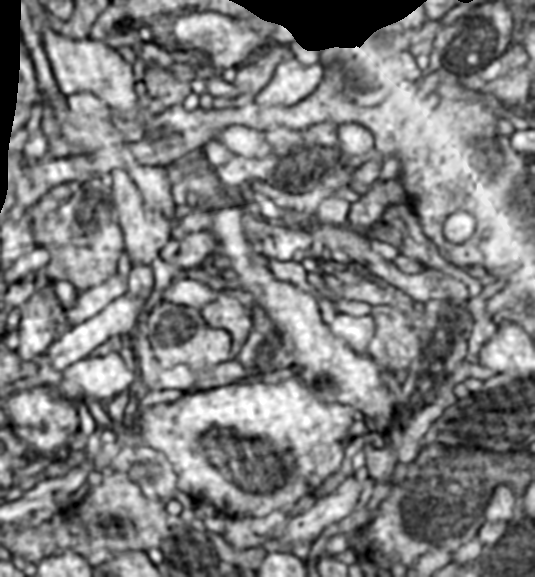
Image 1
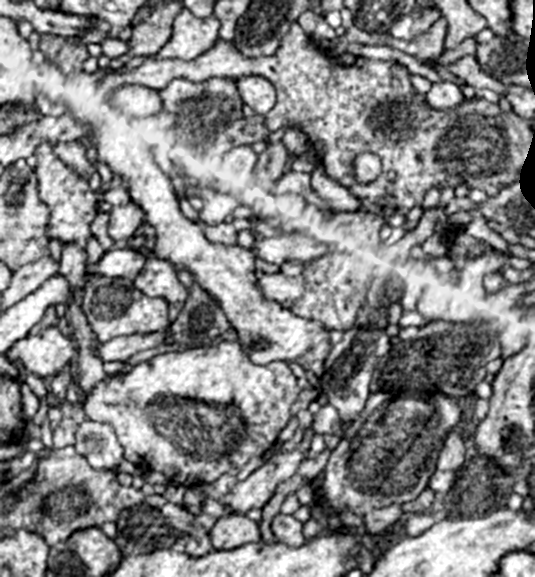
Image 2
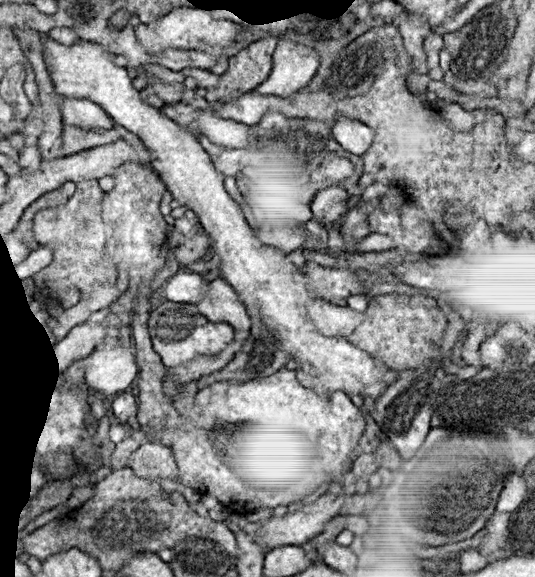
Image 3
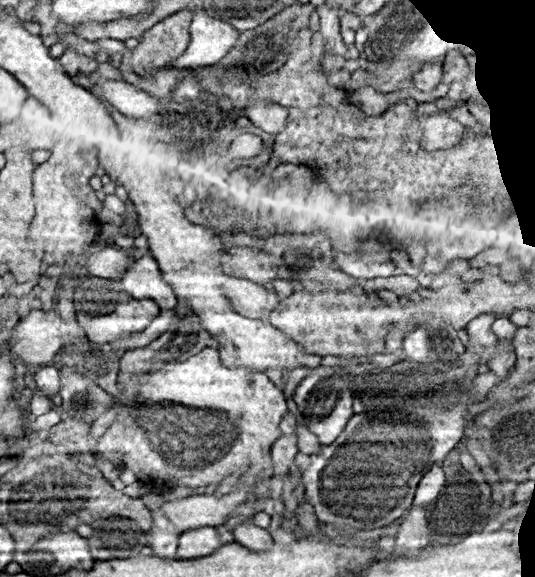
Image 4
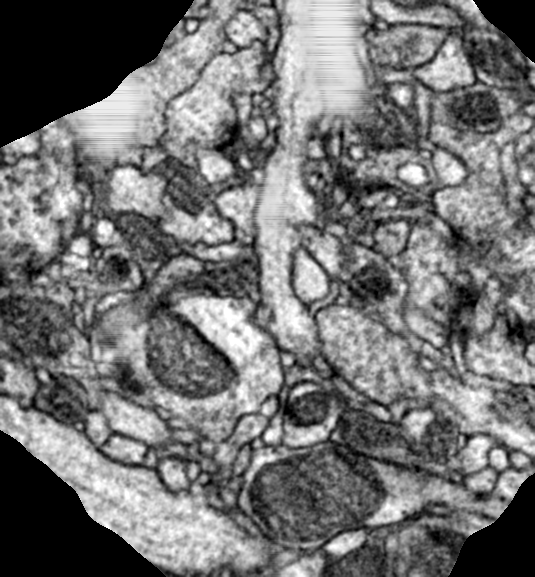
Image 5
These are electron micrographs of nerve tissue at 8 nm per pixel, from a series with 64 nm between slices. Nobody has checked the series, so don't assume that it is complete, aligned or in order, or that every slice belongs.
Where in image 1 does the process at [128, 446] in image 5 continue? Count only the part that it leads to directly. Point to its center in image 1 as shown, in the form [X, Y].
[278, 569]

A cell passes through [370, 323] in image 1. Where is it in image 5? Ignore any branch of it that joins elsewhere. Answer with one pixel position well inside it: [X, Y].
[310, 284]

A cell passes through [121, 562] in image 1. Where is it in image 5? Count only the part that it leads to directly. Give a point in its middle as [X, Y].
[1, 376]

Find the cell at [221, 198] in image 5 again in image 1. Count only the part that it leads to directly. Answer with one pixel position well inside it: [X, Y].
[228, 313]

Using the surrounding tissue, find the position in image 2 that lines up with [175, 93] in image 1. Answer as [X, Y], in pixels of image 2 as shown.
[73, 59]

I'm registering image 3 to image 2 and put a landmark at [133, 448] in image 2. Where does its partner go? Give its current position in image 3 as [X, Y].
[191, 473]

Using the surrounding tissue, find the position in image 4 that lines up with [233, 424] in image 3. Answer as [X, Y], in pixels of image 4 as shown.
[154, 402]

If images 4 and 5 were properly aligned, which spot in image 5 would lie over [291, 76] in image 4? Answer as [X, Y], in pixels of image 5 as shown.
[491, 147]

